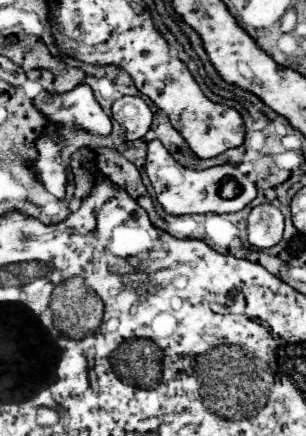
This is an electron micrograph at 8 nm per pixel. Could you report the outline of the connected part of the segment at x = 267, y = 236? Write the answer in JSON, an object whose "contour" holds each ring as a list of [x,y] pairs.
{"contour":[[[272,204],[254,206],[248,216],[248,242],[258,248],[266,250],[276,246],[282,240],[284,230],[284,216]]]}

